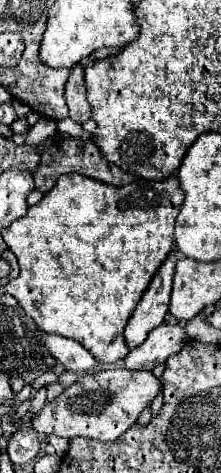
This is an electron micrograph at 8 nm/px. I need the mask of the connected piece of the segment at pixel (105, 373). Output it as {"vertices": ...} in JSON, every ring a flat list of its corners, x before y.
{"vertices":[[109,368,93,374,83,374,75,384,65,388,61,396,45,402,43,410,31,416,31,428,39,434,57,434,67,440,83,436,99,442,111,442,137,422,141,410,153,402,159,390,161,384,151,372]]}

